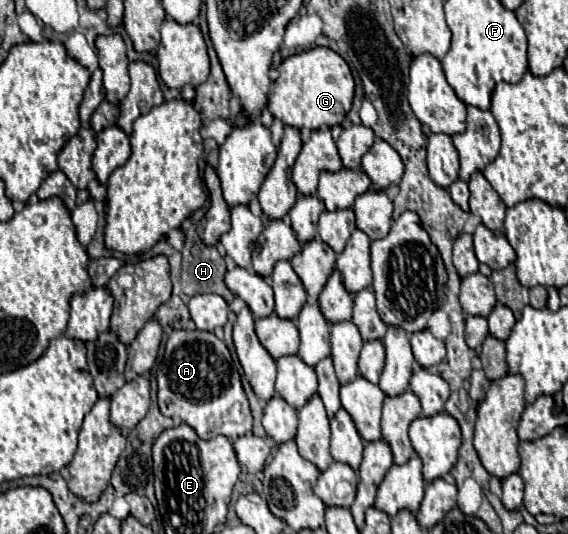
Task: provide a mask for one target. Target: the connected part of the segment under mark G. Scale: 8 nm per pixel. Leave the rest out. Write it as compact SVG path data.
M316 47L310 51L296 53L282 61L278 67L278 81L272 85L268 97L268 109L272 117L280 119L282 125L290 125L296 129L330 129L334 125L342 125L354 97L354 79L348 63L326 47Z

